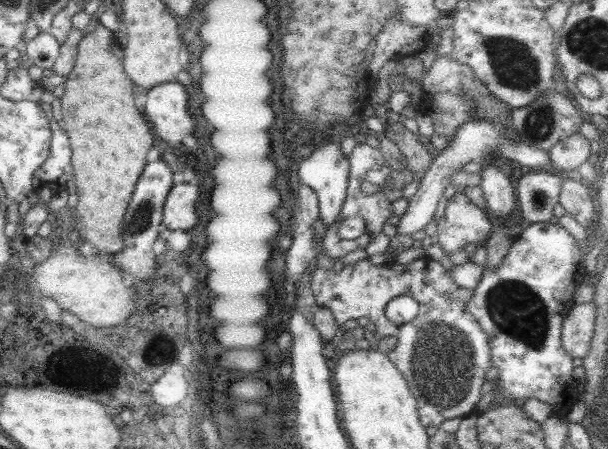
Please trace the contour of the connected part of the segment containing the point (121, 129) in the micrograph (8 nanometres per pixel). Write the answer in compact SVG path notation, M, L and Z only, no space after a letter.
M102 23L95 26L93 32L85 34L77 44L77 56L74 68L68 74L65 92L60 98L64 129L69 137L71 162L73 166L76 194L76 222L74 227L83 241L97 250L106 250L109 254L123 251L125 244L121 237L123 216L131 200L135 184L147 164L147 152L153 146L153 130L145 116L135 107L133 81L123 67L124 49L115 32Z

